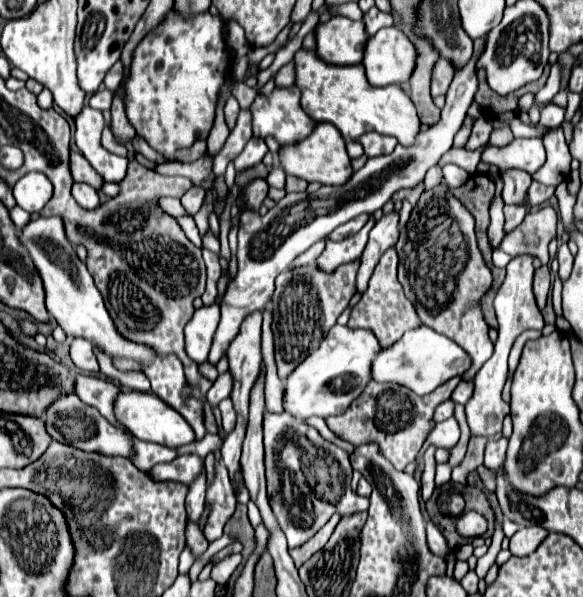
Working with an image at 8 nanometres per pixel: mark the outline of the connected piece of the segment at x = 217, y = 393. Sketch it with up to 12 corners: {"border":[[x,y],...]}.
{"border":[[232,372],[216,378],[204,400],[206,430],[214,428],[212,406],[232,394]]}

